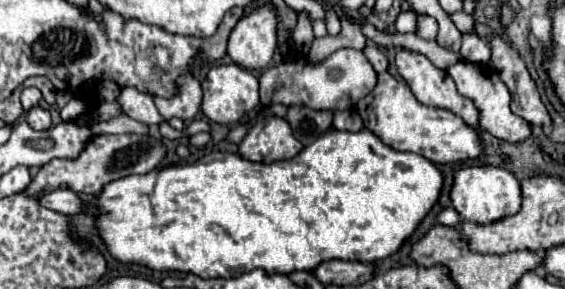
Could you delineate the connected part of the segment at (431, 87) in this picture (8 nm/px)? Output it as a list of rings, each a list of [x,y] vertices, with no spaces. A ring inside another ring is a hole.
[[[402,48],[402,50],[396,54],[396,68],[398,68],[398,74],[400,74],[406,82],[410,82],[410,90],[414,92],[414,96],[416,96],[422,104],[434,106],[434,108],[446,108],[446,110],[454,112],[456,116],[464,118],[470,126],[478,126],[478,110],[474,108],[474,104],[472,104],[466,96],[462,96],[462,94],[456,90],[454,80],[450,80],[450,76],[448,76],[444,70],[436,68],[424,54]]]

